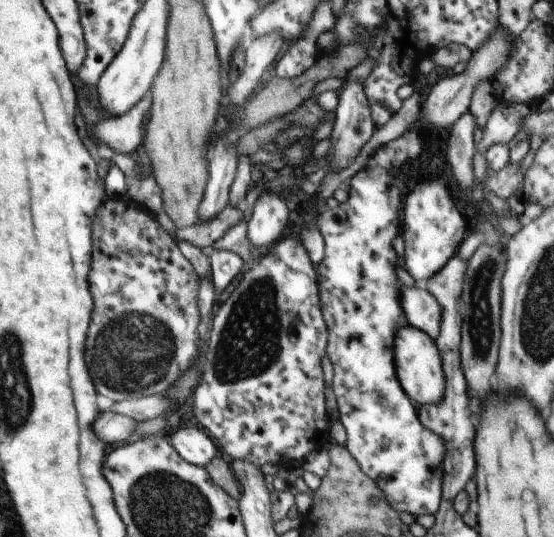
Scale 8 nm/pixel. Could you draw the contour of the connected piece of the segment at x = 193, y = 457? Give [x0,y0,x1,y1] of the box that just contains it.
[166,427,216,467]

